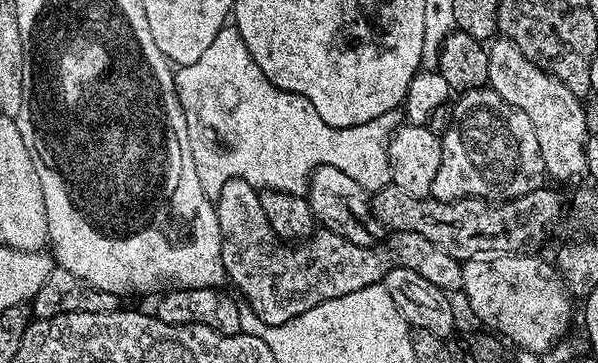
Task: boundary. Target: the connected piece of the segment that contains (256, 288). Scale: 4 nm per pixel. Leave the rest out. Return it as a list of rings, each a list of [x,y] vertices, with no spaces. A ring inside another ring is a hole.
[[[229,178],[227,183],[223,184],[222,190],[215,196],[215,208],[221,232],[224,276],[238,289],[236,292],[240,300],[265,325],[282,325],[303,315],[303,311],[311,311],[311,307],[327,299],[339,299],[339,295],[351,295],[351,291],[363,291],[363,287],[368,285],[380,285],[389,270],[394,267],[415,271],[423,275],[427,283],[435,283],[435,287],[450,295],[460,294],[463,287],[462,262],[447,255],[443,247],[435,247],[431,239],[423,239],[423,235],[393,233],[386,249],[351,243],[343,239],[343,235],[335,235],[323,228],[318,228],[310,237],[296,244],[283,241],[275,235],[275,231],[271,231],[267,223],[267,215],[261,206],[261,193],[243,178]]]

